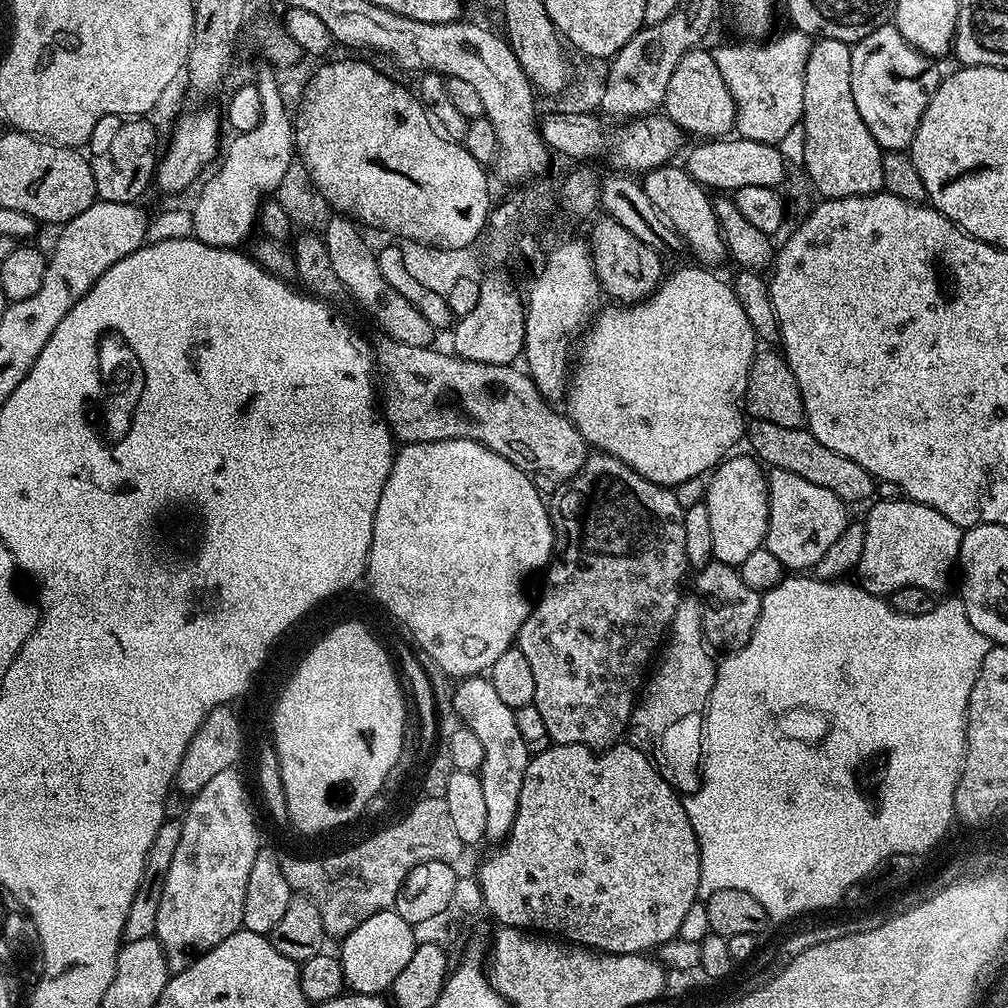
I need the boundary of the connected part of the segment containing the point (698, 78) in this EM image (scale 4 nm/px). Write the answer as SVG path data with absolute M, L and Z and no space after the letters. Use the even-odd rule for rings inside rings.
M700 46L693 48L684 55L682 62L678 62L674 75L670 78L670 86L666 86L662 112L668 119L674 121L683 133L688 135L689 132L690 135L696 136L692 138L724 138L733 131L736 122L735 100L731 97L726 83L723 82L722 75L718 72L718 66L715 65L711 51L703 52L702 49L703 47Z

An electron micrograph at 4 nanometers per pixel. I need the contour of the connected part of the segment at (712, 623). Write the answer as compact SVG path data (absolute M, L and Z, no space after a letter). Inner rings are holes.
M717 560L699 569L696 575L695 595L700 601L700 617L704 623L704 639L713 649L725 648L731 654L739 648L745 648L756 629L760 613L761 593L756 592L746 582L742 582L739 567L723 564Z

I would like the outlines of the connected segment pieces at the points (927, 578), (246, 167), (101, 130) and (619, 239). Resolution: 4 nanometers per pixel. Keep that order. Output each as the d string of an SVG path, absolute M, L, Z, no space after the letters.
M901 498L898 500L876 500L871 505L868 517L862 520L866 530L866 542L862 542L862 558L858 565L858 583L861 588L872 592L875 596L891 597L892 593L902 590L906 586L918 586L922 590L939 594L948 584L948 579L953 579L954 569L960 558L960 538L962 529L950 518L938 514L925 504L916 500Z
M268 68L257 70L254 83L258 86L258 95L262 97L262 122L258 122L254 130L233 135L229 144L227 141L222 152L224 165L217 170L216 176L203 181L204 189L196 205L191 205L192 236L204 244L239 249L240 243L253 235L252 228L254 232L257 227L261 204L288 180L292 172L292 159L295 161L298 156L294 116L289 108L282 106L276 77L277 73Z
M107 116L94 126L94 134L86 145L88 164L96 179L96 195L106 204L136 204L139 196L153 183L158 167L156 128L143 116Z
M600 214L595 217L596 221L592 224L592 233L586 236L586 243L590 249L592 257L592 265L596 270L596 278L600 281L600 286L605 297L610 296L611 301L620 304L638 304L645 300L647 296L655 292L656 287L660 285L660 281L665 279L664 264L661 253L650 250L650 246L646 246L646 242L642 242L638 238L634 238L634 234L630 234L630 230L626 230L626 226L622 226L615 220L613 216Z

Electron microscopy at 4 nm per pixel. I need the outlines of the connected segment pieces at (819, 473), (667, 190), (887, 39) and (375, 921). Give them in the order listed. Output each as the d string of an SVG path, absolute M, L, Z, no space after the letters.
M752 418L746 424L746 444L747 440L752 447L749 448L751 455L769 469L790 470L790 474L798 474L798 478L806 478L806 482L826 486L826 490L838 494L838 498L842 498L849 506L855 506L859 500L873 499L874 477L865 468L858 466L858 462L850 462L850 458L834 454L830 446L822 446L822 442L818 442L818 438L814 438L807 427L774 426L774 422Z
M687 167L652 168L643 173L642 183L650 202L666 218L666 222L683 238L687 251L692 251L697 256L699 263L704 266L716 266L729 255L728 247L724 245L724 239L718 226L718 218L714 214L712 206L713 197L709 189L703 188L694 178L690 178Z
M892 22L883 24L874 34L866 34L851 49L850 90L866 130L884 152L908 152L922 114L926 114L926 106L942 79L942 72L936 69L937 61L910 46Z
M395 910L379 912L366 918L350 933L339 941L338 959L344 971L345 985L351 991L367 996L379 996L391 989L394 978L402 974L406 962L414 955L418 943L417 929L399 916Z

